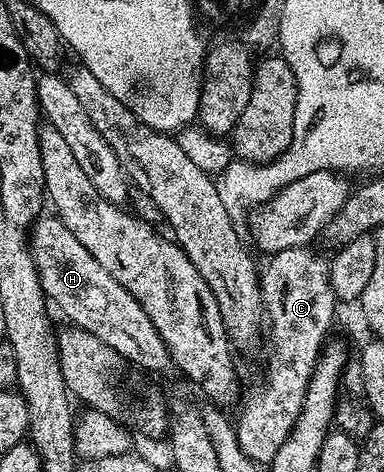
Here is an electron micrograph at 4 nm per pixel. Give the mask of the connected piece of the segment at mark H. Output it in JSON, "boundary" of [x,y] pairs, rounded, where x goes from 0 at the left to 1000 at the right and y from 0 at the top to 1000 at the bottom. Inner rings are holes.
{"boundary":[[[102,460],[76,489],[78,532],[109,614],[138,646],[141,640],[151,646],[154,661],[174,674],[169,680],[250,712],[250,720],[323,754],[331,769],[354,767],[401,792],[456,790],[453,765],[443,761],[417,703],[406,703],[396,678],[385,678],[385,661],[375,661],[367,644],[310,597],[292,593],[271,568],[260,568],[240,534],[177,492],[151,460],[120,460]]]}

